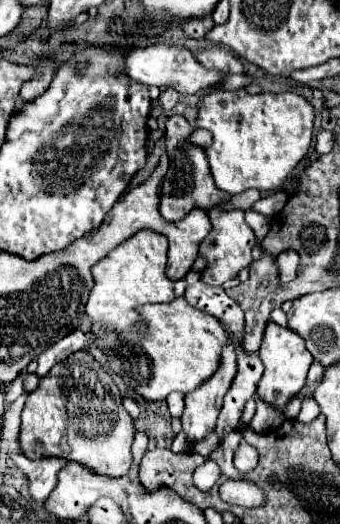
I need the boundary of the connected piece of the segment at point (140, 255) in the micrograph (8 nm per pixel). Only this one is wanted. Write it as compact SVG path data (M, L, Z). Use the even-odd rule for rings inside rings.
M138 231L94 265L92 275L96 285L94 291L90 291L86 317L96 337L106 337L108 331L138 331L144 335L148 327L142 323L136 307L148 303L172 303L176 299L174 281L166 275L166 251L168 241L162 233Z

